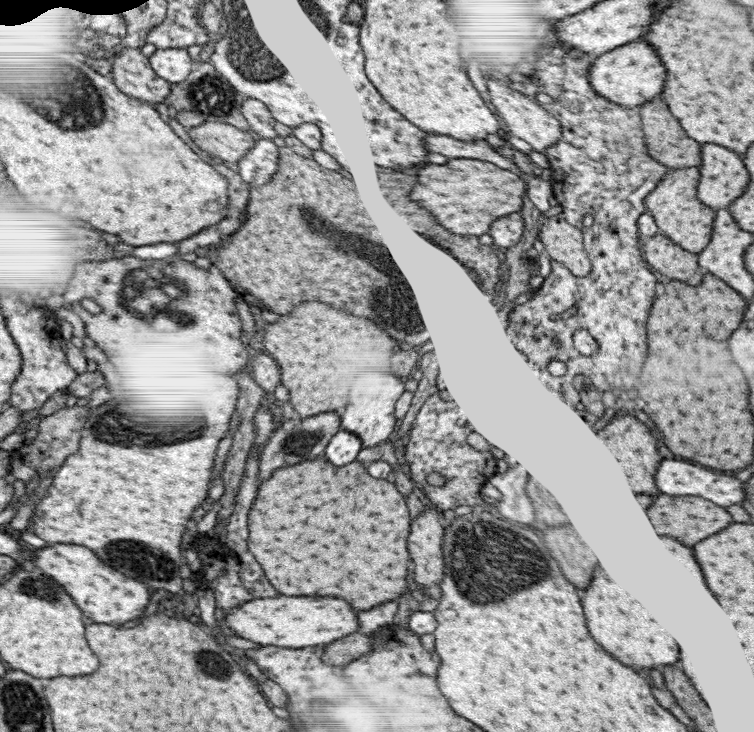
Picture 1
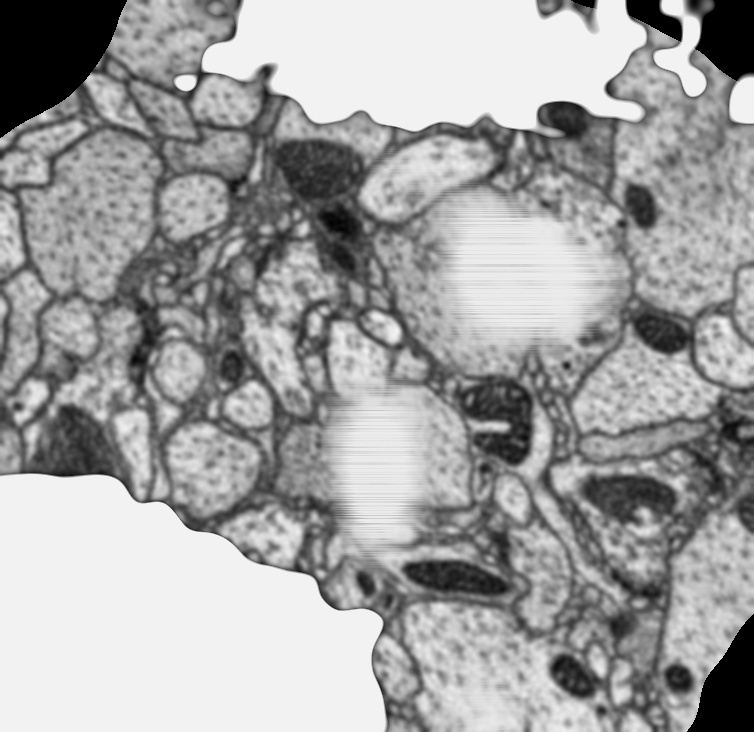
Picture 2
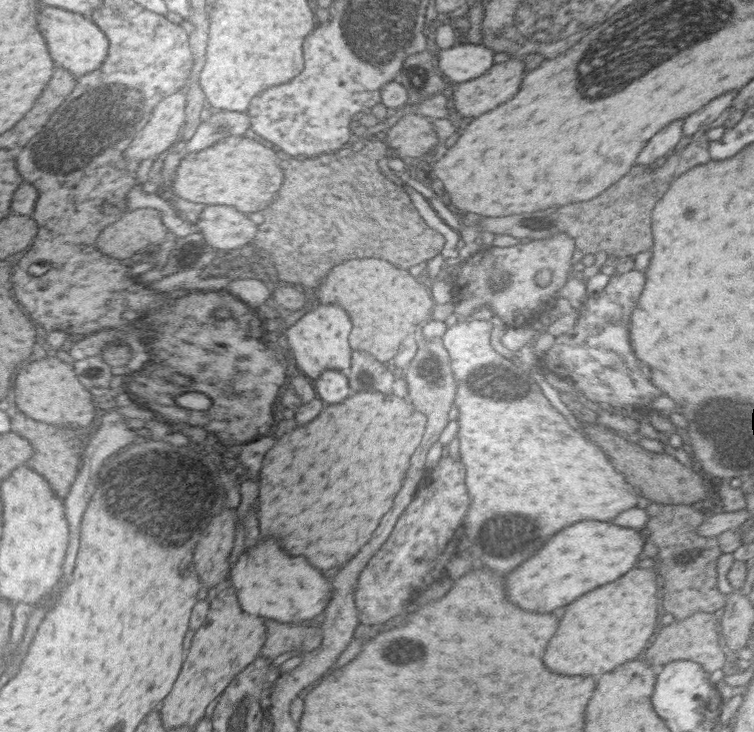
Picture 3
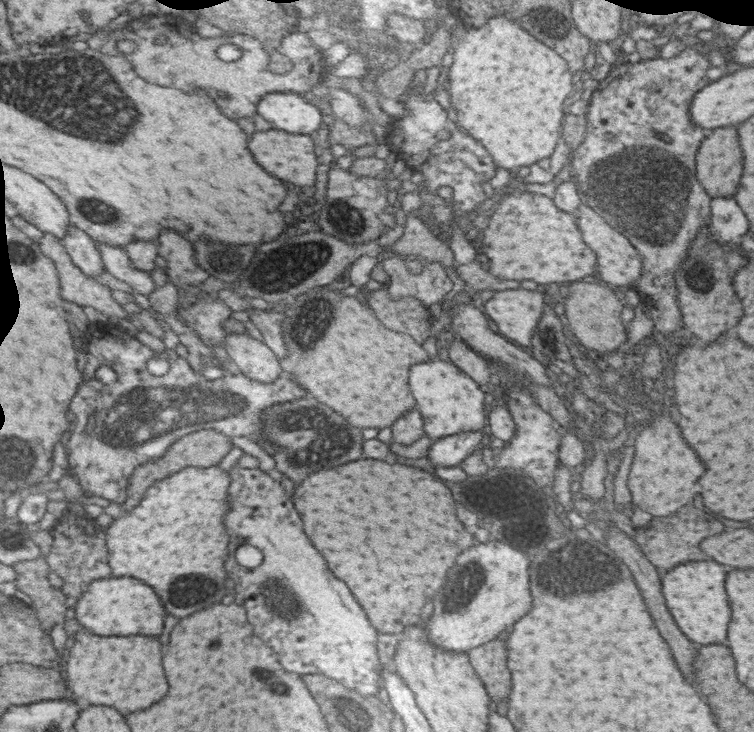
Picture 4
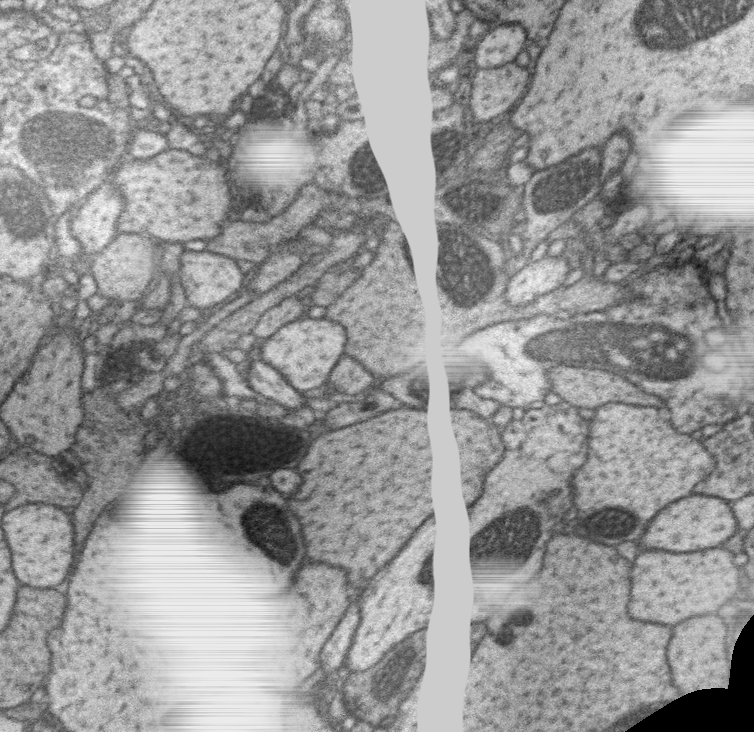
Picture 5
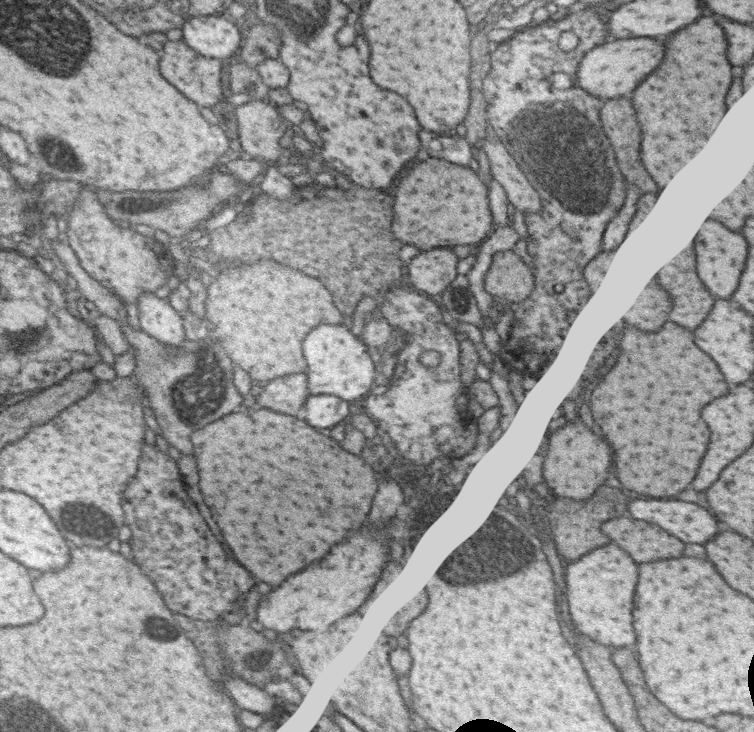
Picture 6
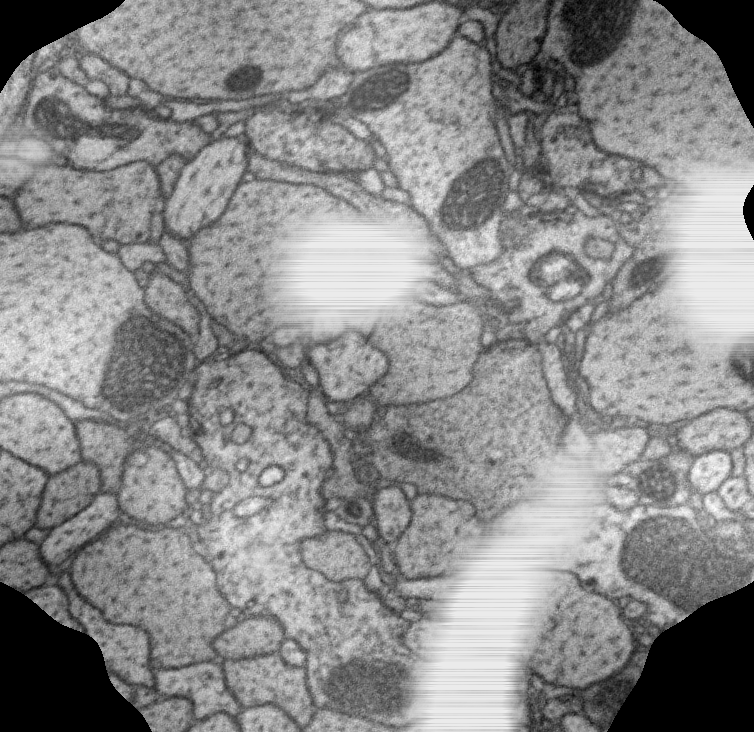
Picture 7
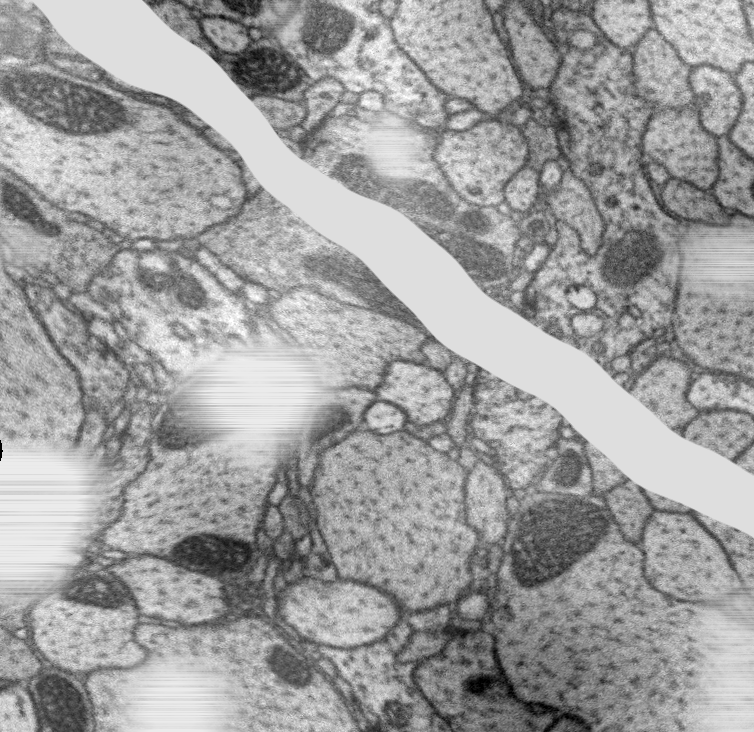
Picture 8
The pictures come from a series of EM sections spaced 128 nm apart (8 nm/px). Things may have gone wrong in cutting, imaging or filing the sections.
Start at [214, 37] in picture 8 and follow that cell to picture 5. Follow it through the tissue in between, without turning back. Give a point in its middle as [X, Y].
[503, 45]

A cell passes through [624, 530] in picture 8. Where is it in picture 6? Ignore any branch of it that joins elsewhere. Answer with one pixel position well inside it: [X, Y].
[575, 525]

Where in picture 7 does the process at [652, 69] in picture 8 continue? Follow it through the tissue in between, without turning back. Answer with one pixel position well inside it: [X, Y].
[327, 723]

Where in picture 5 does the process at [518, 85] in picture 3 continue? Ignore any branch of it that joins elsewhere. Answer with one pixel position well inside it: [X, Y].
[495, 92]

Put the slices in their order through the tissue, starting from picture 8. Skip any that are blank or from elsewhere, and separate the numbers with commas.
8, 1, 7, 3, 6, 2, 4, 5

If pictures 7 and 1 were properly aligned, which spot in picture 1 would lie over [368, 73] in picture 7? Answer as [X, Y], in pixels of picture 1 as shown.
[126, 576]

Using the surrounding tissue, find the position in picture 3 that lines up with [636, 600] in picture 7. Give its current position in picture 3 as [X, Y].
[327, 9]

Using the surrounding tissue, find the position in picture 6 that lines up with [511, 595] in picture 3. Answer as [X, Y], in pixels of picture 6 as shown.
[83, 569]

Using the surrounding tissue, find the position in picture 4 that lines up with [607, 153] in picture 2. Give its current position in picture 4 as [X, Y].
[320, 705]

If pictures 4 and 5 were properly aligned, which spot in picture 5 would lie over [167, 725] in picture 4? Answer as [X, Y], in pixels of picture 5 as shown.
[626, 655]

